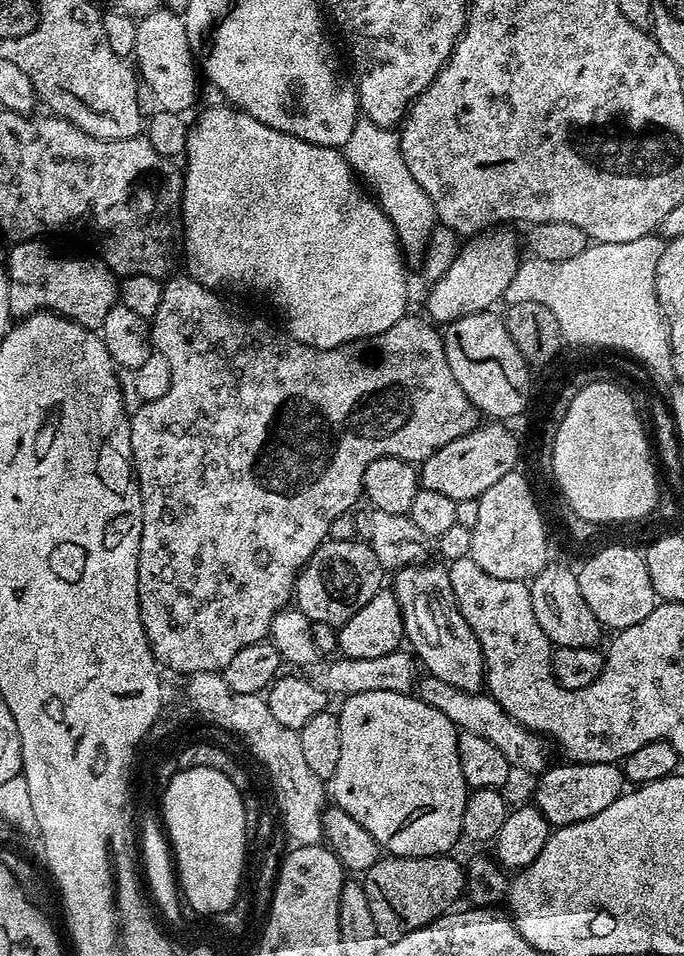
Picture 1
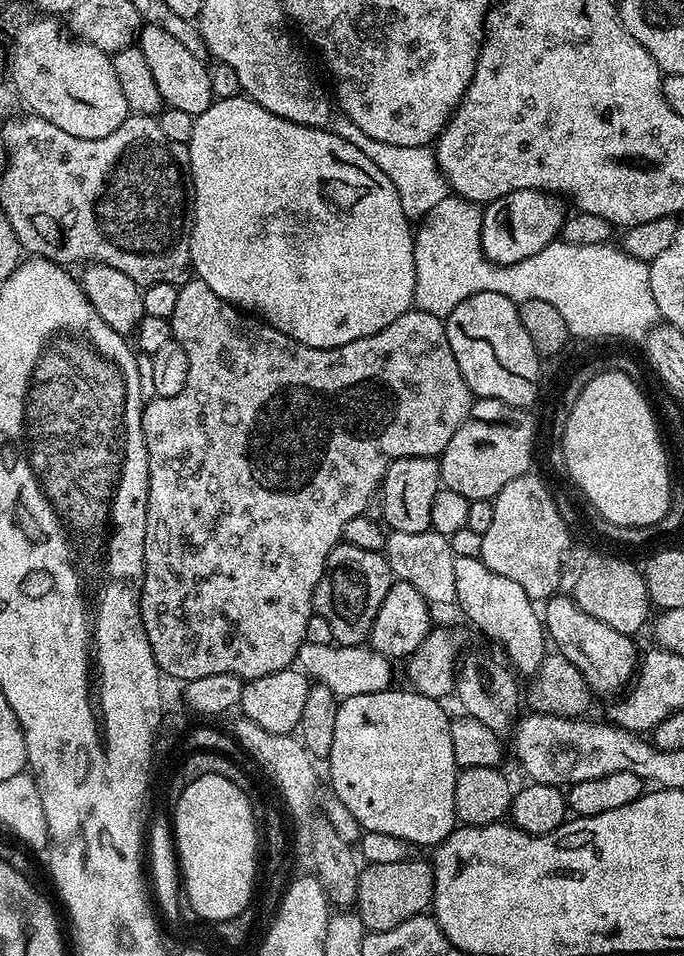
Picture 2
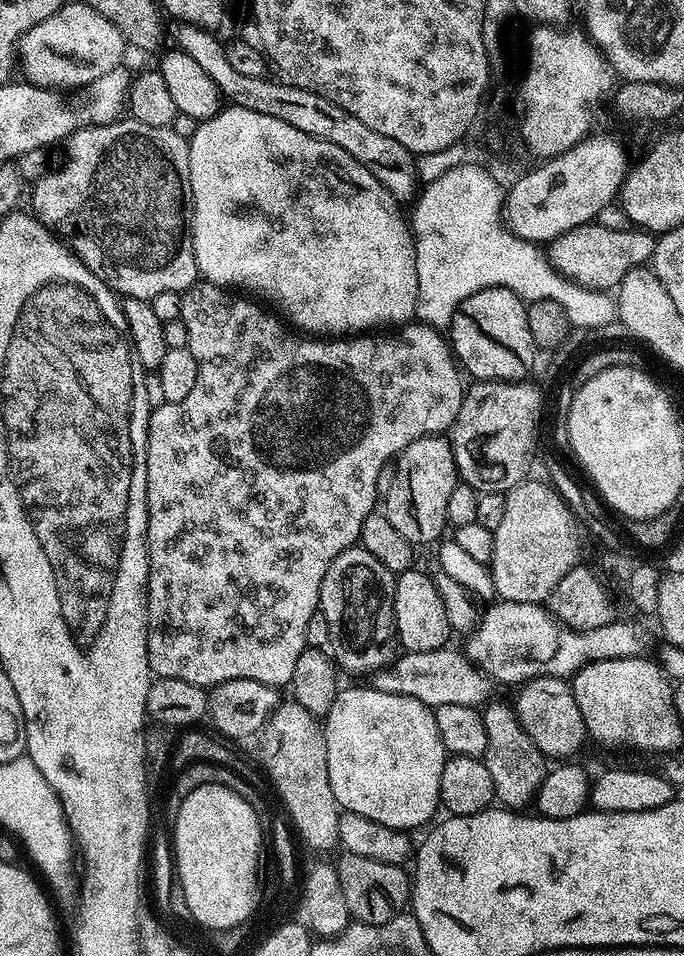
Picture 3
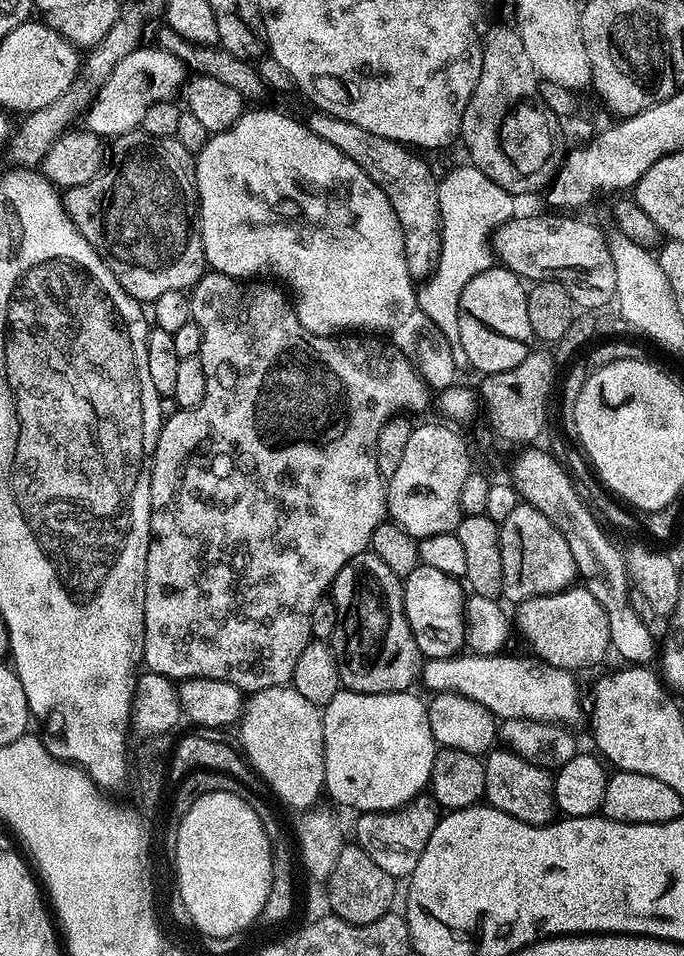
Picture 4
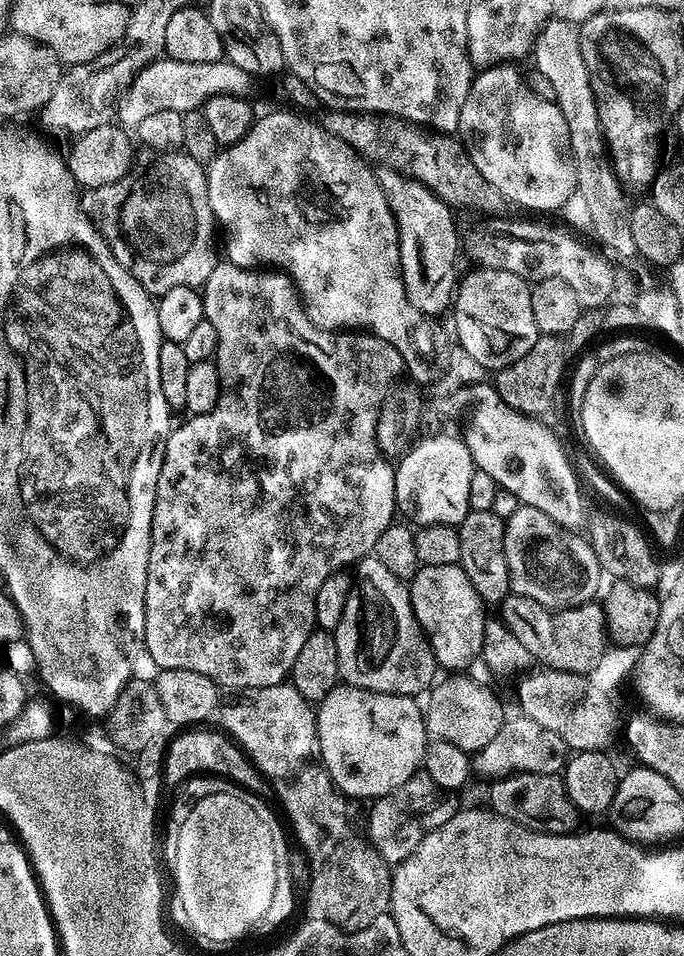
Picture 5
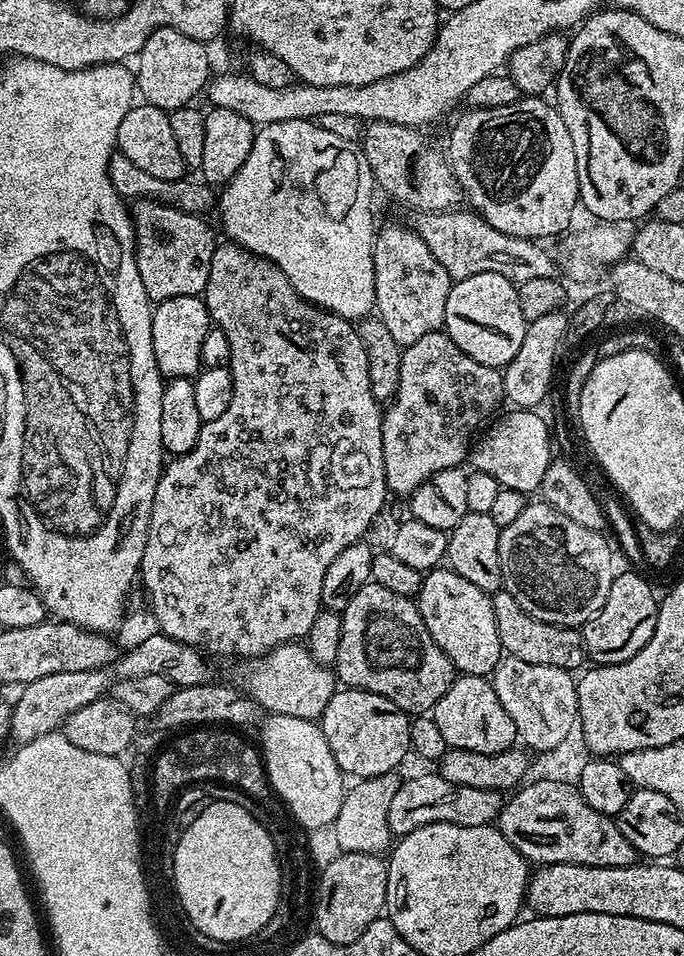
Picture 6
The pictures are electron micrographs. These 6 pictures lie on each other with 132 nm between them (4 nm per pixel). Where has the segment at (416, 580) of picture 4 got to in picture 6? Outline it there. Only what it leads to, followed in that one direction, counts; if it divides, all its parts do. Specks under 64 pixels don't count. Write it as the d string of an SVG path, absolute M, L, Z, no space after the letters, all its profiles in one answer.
M437 566L424 577L424 584L420 588L418 607L422 618L426 622L426 630L430 630L430 638L438 642L438 646L450 658L453 669L465 676L491 677L492 671L499 666L502 659L502 649L498 638L498 626L494 626L494 606L492 597L487 592L478 590L474 582L466 582L462 574L453 572L447 566Z

